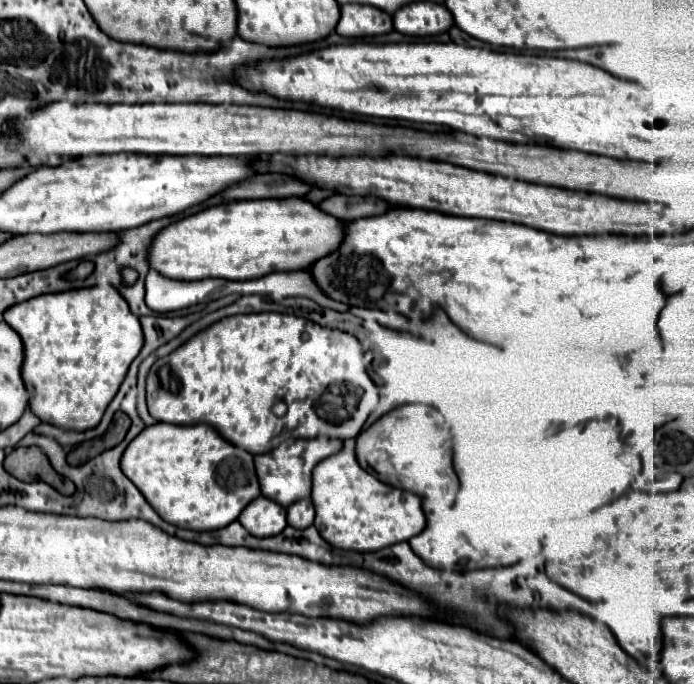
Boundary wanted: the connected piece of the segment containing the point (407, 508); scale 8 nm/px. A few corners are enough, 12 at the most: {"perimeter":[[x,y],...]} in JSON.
{"perimeter":[[355,439],[313,469],[314,526],[377,551],[425,529],[421,497],[355,459]]}

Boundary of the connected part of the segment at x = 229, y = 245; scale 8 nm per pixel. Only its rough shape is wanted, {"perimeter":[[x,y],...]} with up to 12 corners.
{"perimeter":[[301,197],[231,201],[163,227],[163,277],[299,271],[341,243]]}

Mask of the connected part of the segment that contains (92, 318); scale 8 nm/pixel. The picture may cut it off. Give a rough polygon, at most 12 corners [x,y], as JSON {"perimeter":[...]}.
{"perimeter":[[111,285],[5,311],[29,407],[99,425],[145,343]]}

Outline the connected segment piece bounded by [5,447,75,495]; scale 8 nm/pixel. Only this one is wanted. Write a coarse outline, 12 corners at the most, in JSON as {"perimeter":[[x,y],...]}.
{"perimeter":[[15,447],[5,469],[19,481],[45,481],[63,495],[75,485],[51,467],[41,447]]}

